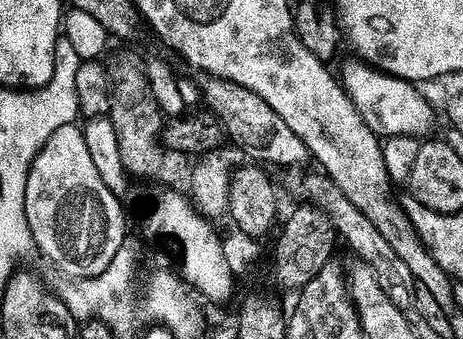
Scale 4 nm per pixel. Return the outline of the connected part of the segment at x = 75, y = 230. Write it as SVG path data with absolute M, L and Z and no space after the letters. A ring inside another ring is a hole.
M79 125L58 128L54 136L40 150L32 162L26 184L26 218L30 220L30 232L36 241L36 250L44 253L69 279L98 278L114 264L114 258L126 245L128 222L124 219L125 203L106 188L98 167L86 146L86 136Z

